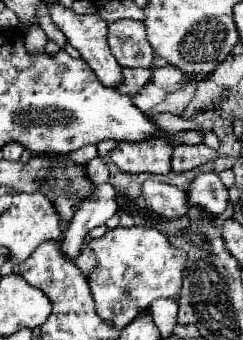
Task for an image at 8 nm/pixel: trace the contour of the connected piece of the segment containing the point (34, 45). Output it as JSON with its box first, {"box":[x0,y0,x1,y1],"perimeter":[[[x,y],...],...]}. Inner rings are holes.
{"box":[25,27,47,53],"perimeter":[[[37,27],[37,31],[29,31],[29,35],[25,35],[25,49],[27,51],[31,51],[31,53],[43,51],[45,45],[47,45],[47,37],[39,27]]]}

